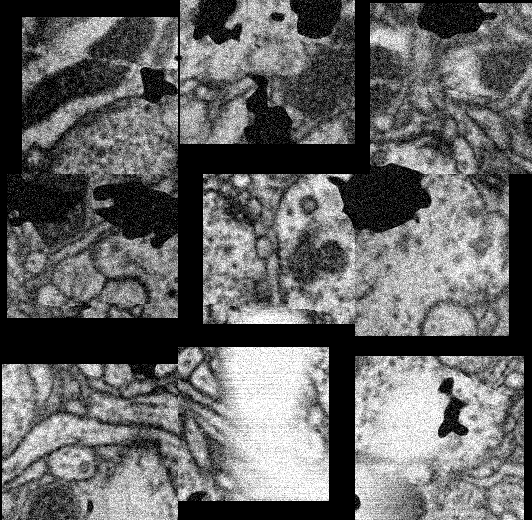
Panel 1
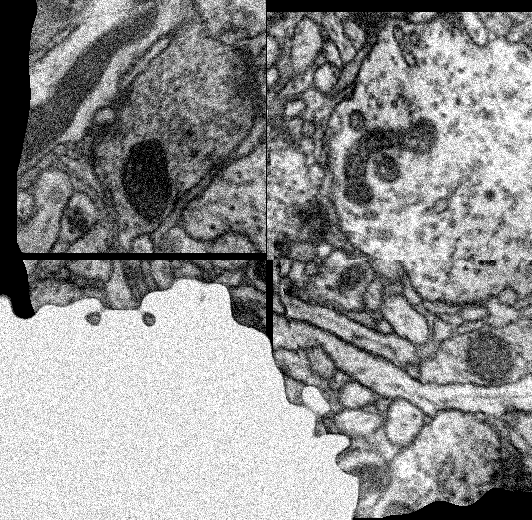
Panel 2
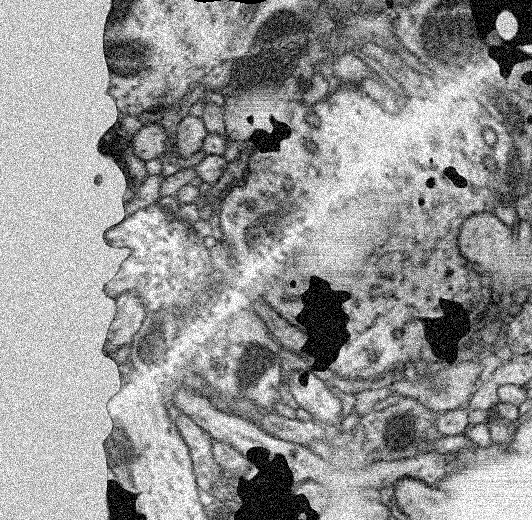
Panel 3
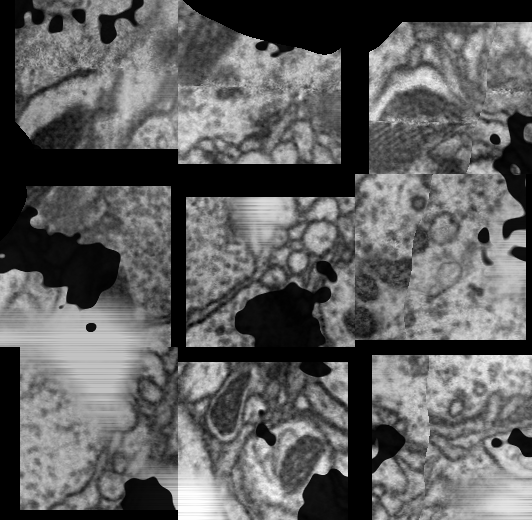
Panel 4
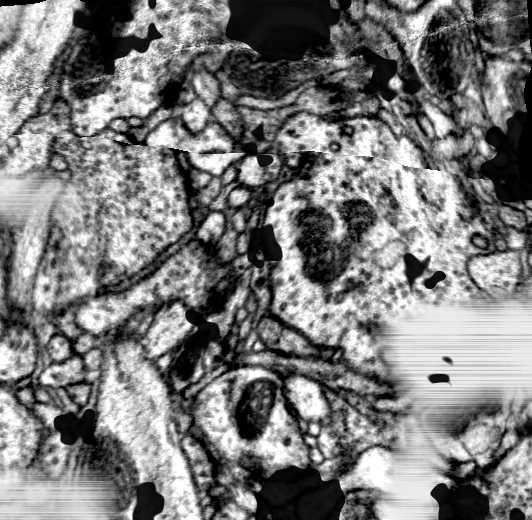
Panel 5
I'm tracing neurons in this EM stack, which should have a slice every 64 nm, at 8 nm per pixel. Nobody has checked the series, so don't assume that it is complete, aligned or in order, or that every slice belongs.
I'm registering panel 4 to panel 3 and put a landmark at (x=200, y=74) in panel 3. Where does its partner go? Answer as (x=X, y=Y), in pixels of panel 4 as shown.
(x=297, y=101)

